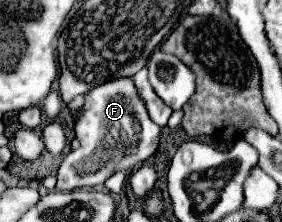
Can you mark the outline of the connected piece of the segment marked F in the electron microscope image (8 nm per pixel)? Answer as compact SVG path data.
M115 79L97 85L87 95L75 123L75 135L81 141L81 149L63 159L57 173L57 189L73 191L79 187L103 185L115 171L131 169L135 163L151 157L159 147L159 133L161 127L149 119L133 79Z

